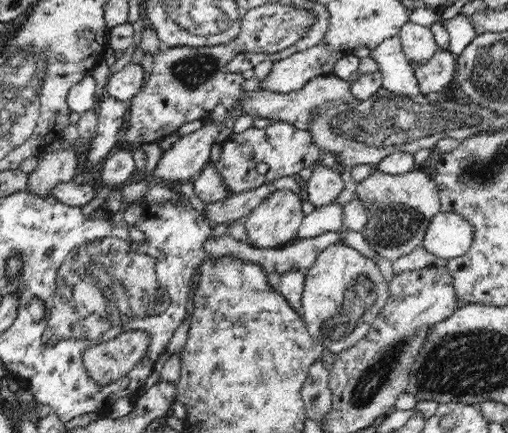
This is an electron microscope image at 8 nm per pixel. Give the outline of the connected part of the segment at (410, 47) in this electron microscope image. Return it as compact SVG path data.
M412 21L405 23L400 29L400 43L410 64L424 66L438 49L434 34L429 27L418 25Z

